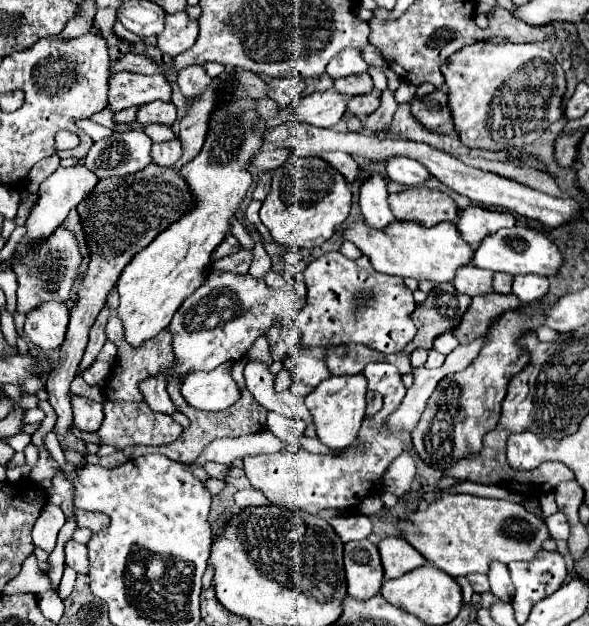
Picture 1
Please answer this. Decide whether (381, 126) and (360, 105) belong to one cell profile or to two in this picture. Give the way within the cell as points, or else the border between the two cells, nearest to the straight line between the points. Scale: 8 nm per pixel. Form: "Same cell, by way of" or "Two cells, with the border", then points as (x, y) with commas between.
Two cells, with the border (363, 121), (378, 108), (378, 105), (381, 105), (379, 98), (382, 92)

